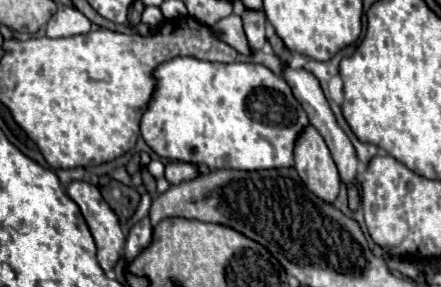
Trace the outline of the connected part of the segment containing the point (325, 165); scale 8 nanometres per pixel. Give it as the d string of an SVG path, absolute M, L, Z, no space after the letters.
M308 125L296 139L294 167L312 193L334 203L340 191L340 175L322 135L312 125Z

